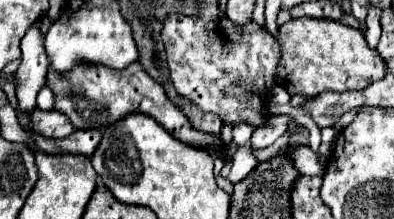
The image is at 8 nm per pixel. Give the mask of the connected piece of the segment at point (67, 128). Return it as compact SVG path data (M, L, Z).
M36 107L36 111L32 111L32 129L44 137L52 137L52 139L60 139L60 137L68 137L74 129L70 125L70 119L60 113L60 111L40 111Z

